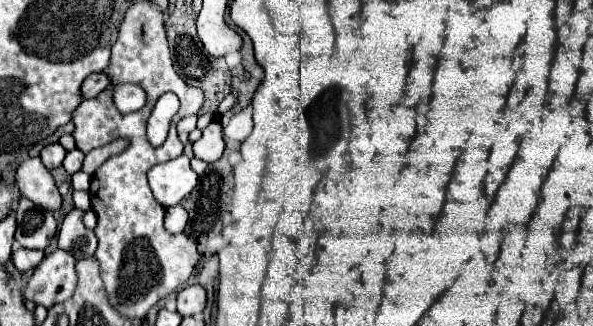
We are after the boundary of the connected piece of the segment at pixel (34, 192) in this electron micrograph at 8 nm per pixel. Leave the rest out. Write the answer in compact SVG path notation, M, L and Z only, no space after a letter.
M39 157L25 159L17 169L17 187L23 197L37 203L39 207L57 213L61 209L63 197L57 191L53 175L45 169Z

